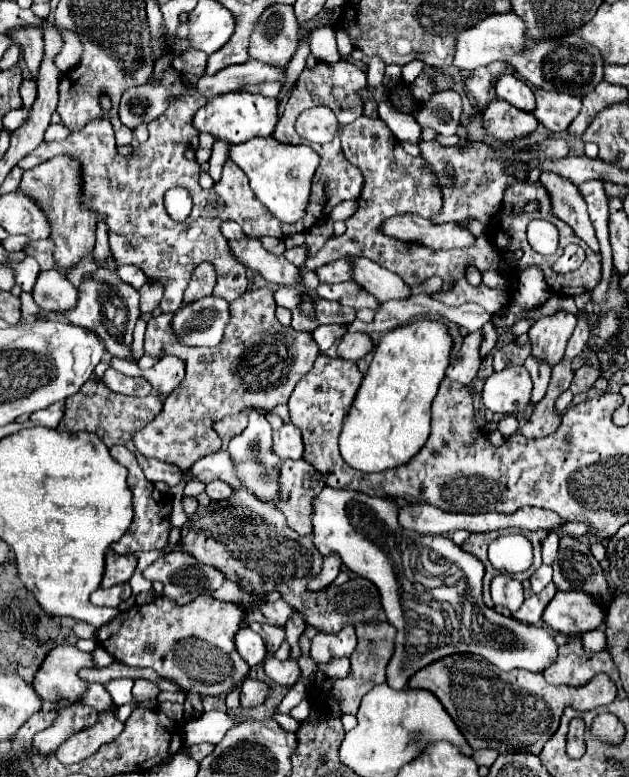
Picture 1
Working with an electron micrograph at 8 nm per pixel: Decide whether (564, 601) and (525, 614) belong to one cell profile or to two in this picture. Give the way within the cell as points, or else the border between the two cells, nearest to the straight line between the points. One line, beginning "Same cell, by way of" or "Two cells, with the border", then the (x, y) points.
Two cells, with the border (542, 620), (542, 616), (546, 611), (546, 606), (550, 604), (552, 598), (554, 598), (554, 596), (559, 591)

